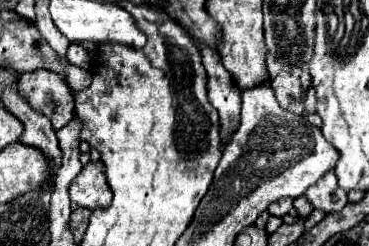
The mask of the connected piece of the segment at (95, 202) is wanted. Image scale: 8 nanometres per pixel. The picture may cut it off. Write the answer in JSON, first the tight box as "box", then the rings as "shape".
{"box":[70,163,112,209],"shape":[[[88,163],[70,185],[70,199],[80,207],[106,209],[112,201],[112,189],[106,183],[104,165]]]}

